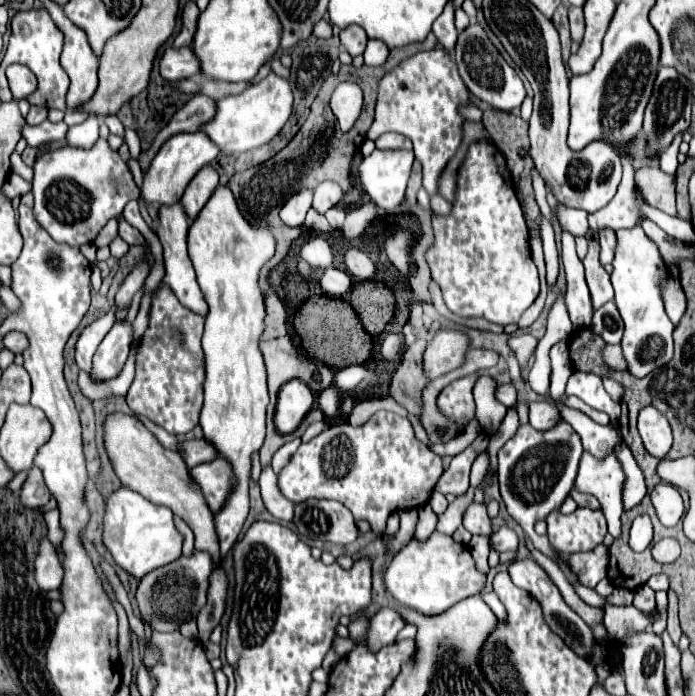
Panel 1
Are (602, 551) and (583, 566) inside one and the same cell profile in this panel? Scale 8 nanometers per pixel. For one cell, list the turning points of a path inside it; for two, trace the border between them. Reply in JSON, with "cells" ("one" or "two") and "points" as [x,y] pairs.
{"cells":"one","points":[[593,558],[581,562]]}

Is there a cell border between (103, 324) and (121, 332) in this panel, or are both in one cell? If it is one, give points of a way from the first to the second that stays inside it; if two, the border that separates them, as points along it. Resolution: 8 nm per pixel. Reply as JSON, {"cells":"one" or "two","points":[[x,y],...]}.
{"cells":"two","points":[[88,375],[92,368],[92,359],[96,349],[98,349],[104,337],[108,334],[108,331],[115,325],[115,322]]}

